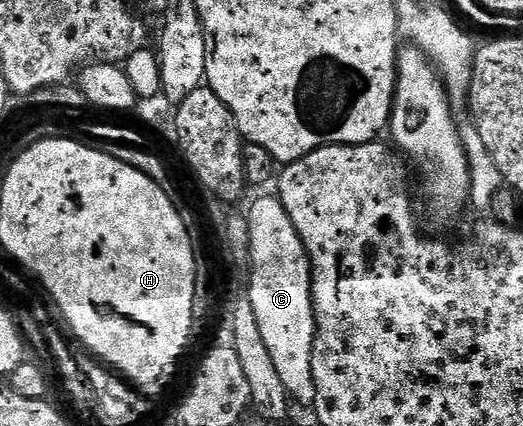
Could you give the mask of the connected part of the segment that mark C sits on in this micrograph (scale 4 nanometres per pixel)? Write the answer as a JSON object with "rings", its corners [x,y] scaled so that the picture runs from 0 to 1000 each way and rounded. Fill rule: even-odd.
{"rings":[[[516,460],[488,467],[484,486],[472,493],[472,509],[482,615],[480,641],[474,646],[478,653],[472,697],[480,704],[480,723],[488,723],[488,751],[495,751],[495,782],[503,786],[503,808],[511,808],[511,819],[518,826],[526,866],[541,892],[541,911],[549,911],[562,946],[577,944],[591,958],[602,939],[602,883],[595,873],[595,845],[606,786],[606,754],[598,739],[598,631],[591,624],[579,563],[564,526],[556,526],[556,507],[549,507],[535,465]]]}

